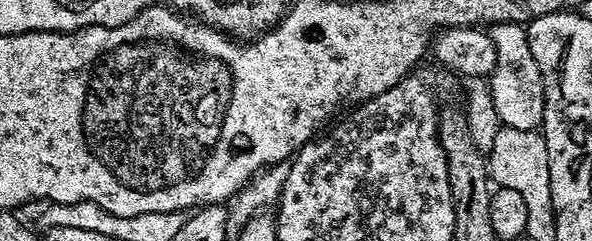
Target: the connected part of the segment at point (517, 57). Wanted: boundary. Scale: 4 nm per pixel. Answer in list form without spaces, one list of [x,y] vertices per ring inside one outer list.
[[[496,23],[488,32],[498,53],[497,65],[488,79],[488,96],[495,103],[501,126],[539,130],[544,117],[546,93],[540,65],[536,65],[536,57],[532,57],[532,45],[528,45],[526,27],[520,23]]]

